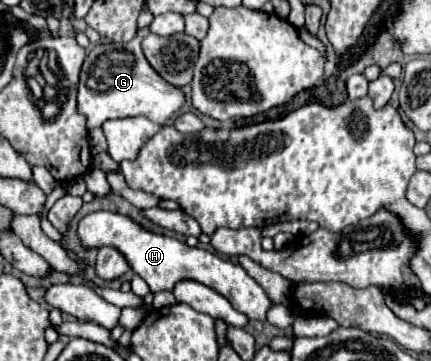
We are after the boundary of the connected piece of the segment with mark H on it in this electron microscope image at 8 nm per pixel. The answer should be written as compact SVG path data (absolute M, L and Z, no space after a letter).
M93 212L85 216L79 222L79 238L87 248L99 248L99 246L115 246L129 262L135 274L139 274L151 288L151 292L161 290L173 290L173 286L183 280L197 280L219 294L223 294L231 306L239 312L243 312L249 320L267 320L267 310L273 306L271 298L265 294L265 290L239 266L231 260L219 258L217 254L211 254L203 248L191 248L185 242L177 238L167 238L163 234L155 234L145 230L141 224L131 220L125 214L119 212Z

